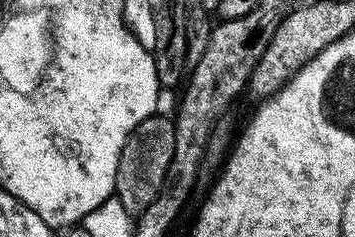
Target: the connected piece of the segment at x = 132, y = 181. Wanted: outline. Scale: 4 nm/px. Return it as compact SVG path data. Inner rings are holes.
M154 116L148 118L146 122L140 122L136 133L123 144L123 152L119 156L115 196L120 199L129 214L134 216L142 214L147 204L151 204L161 191L161 185L165 183L165 178L169 174L173 155L170 143L174 136L175 128L172 121L168 117L165 119Z

